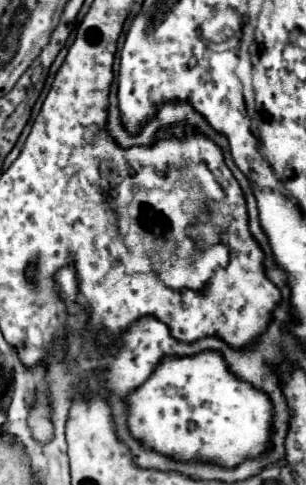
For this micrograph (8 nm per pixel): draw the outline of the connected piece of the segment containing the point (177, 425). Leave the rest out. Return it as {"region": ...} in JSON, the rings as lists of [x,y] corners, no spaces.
{"region":[[[203,352],[191,358],[165,358],[151,378],[129,394],[129,430],[135,438],[139,438],[145,446],[165,456],[173,456],[177,460],[207,460],[219,462],[223,466],[237,466],[247,456],[259,456],[269,446],[269,420],[271,420],[271,402],[269,398],[249,386],[233,378],[217,352]]]}

